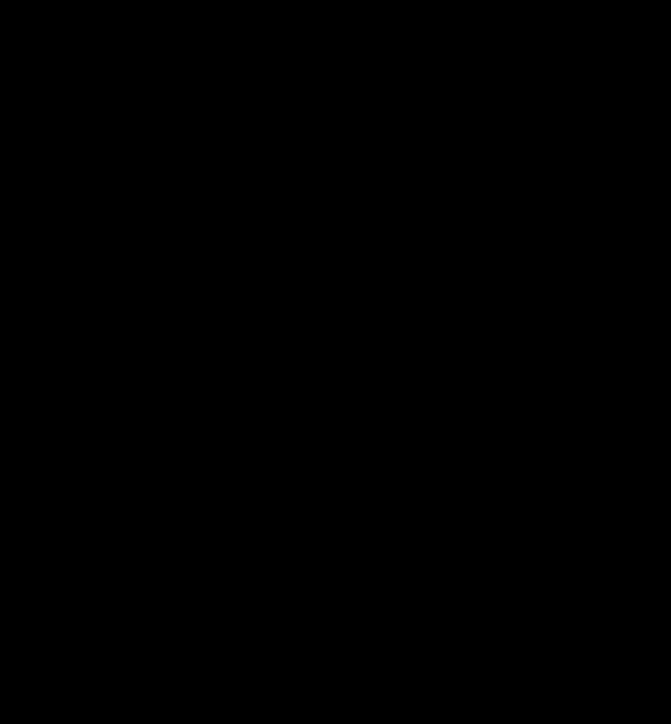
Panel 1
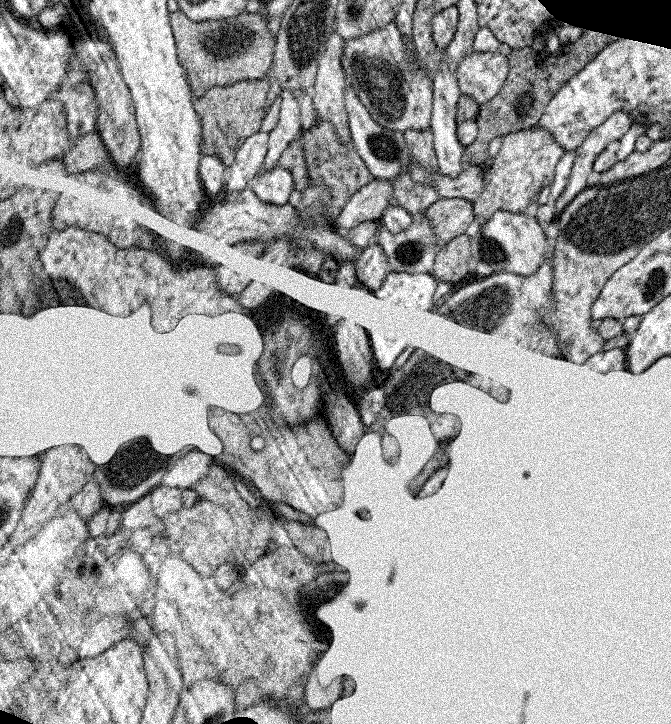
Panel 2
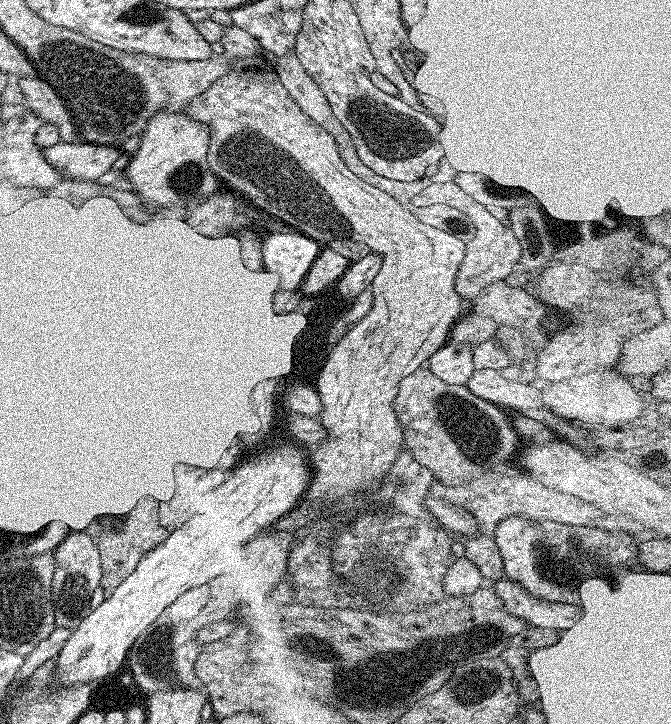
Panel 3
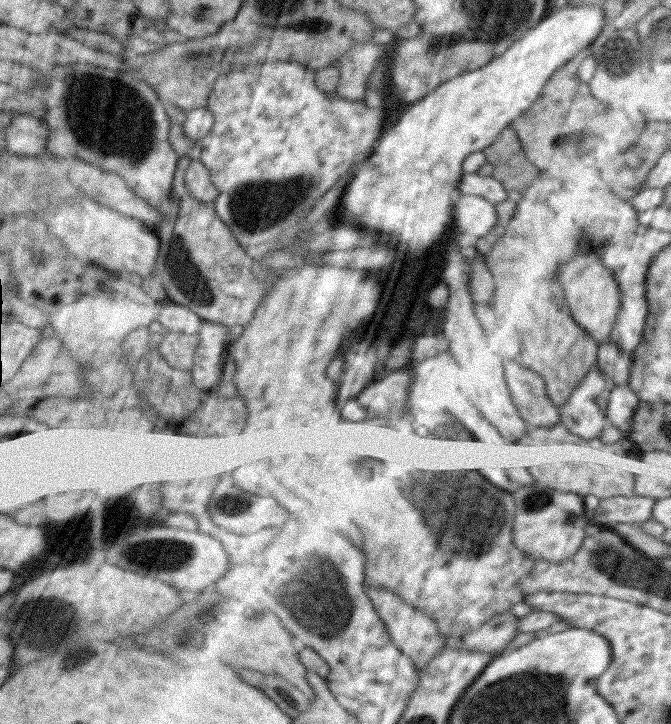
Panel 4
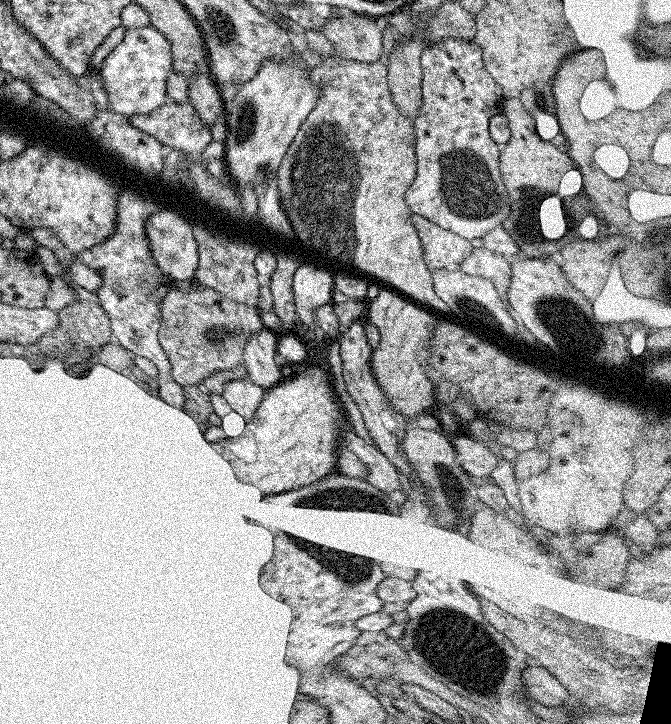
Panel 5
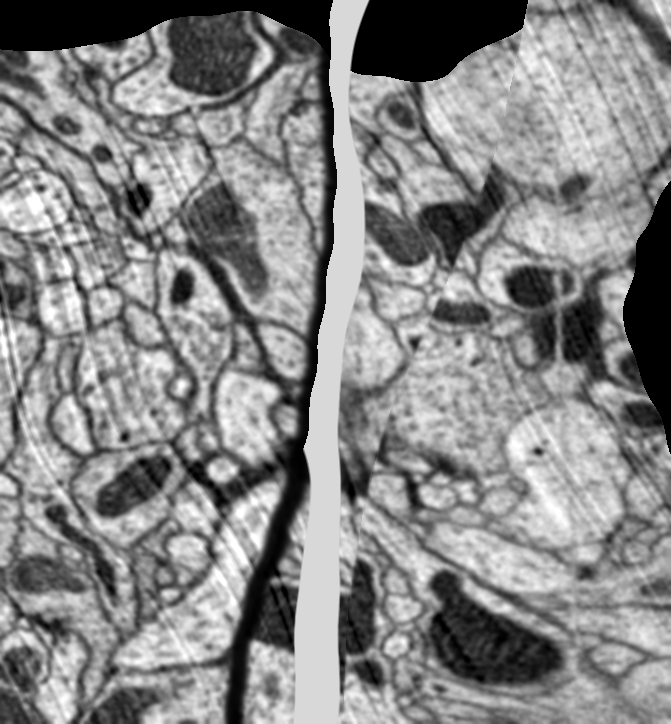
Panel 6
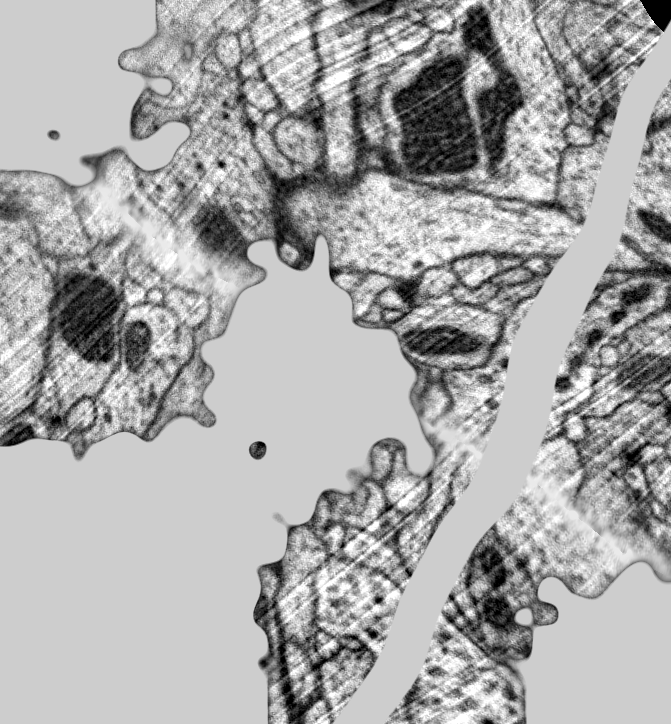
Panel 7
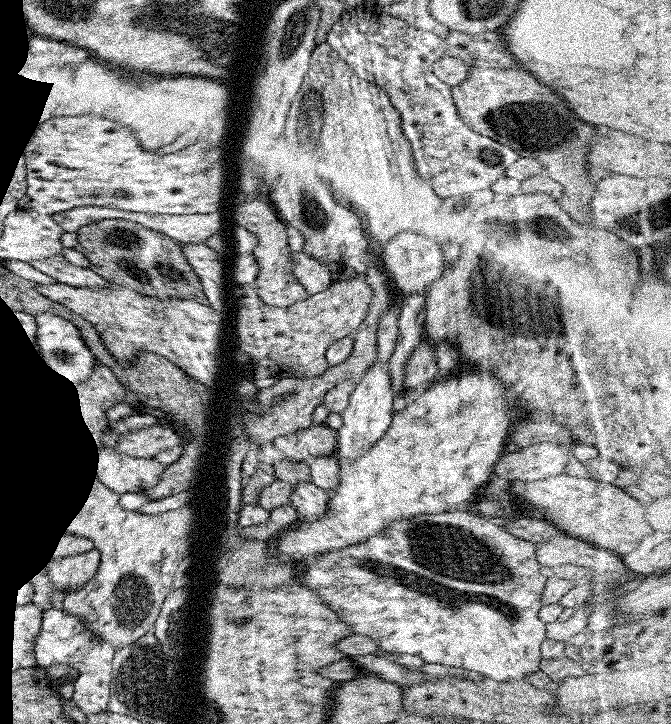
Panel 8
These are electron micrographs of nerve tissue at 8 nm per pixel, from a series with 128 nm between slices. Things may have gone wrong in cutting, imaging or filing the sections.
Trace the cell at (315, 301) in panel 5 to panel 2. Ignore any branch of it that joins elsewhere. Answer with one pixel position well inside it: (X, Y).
(403, 296)

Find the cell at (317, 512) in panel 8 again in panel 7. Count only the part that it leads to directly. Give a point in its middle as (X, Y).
(476, 269)

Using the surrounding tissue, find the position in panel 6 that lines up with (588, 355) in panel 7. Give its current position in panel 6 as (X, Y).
(87, 545)

